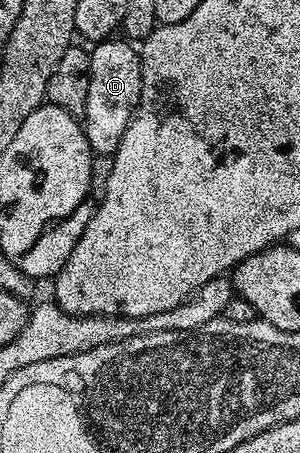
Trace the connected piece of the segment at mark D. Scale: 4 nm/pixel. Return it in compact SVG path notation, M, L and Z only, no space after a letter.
M102 40L90 50L90 79L84 129L91 151L95 155L114 155L128 128L130 118L138 107L142 91L142 60L129 41Z

